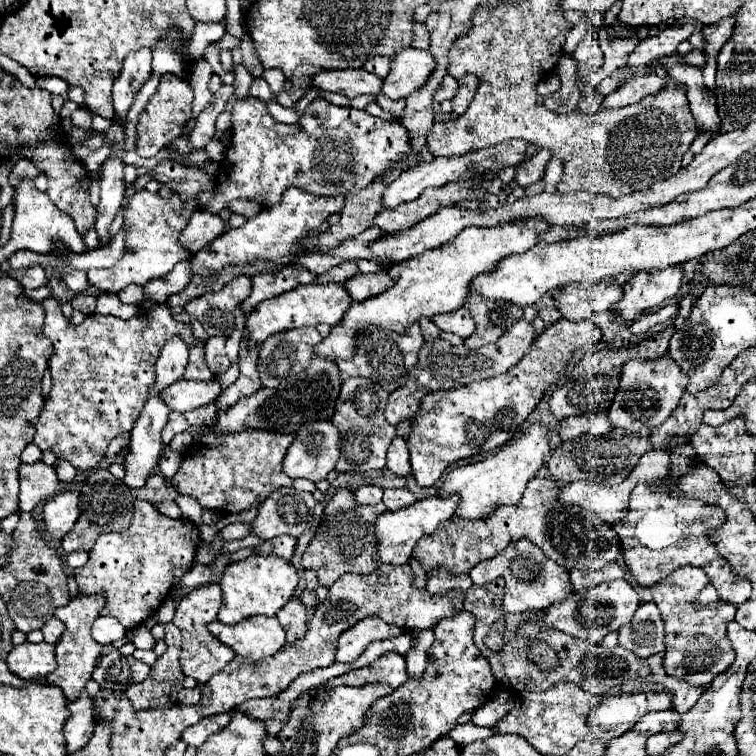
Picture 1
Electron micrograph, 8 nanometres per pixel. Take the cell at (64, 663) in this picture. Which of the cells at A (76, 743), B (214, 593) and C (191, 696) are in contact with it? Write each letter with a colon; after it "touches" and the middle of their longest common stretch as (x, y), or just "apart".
A: touches (78, 696)
B: apart
C: apart

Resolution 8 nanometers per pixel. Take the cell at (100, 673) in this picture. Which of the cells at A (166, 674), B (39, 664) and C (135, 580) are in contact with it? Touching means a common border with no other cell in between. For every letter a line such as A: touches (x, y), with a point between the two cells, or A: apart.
A: touches (141, 681)
B: apart
C: apart

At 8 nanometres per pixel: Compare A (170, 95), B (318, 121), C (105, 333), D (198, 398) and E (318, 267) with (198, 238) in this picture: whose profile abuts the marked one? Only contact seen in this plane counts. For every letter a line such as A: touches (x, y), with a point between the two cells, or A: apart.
A: apart
B: touches (210, 212)
C: apart
D: apart
E: touches (210, 242)

